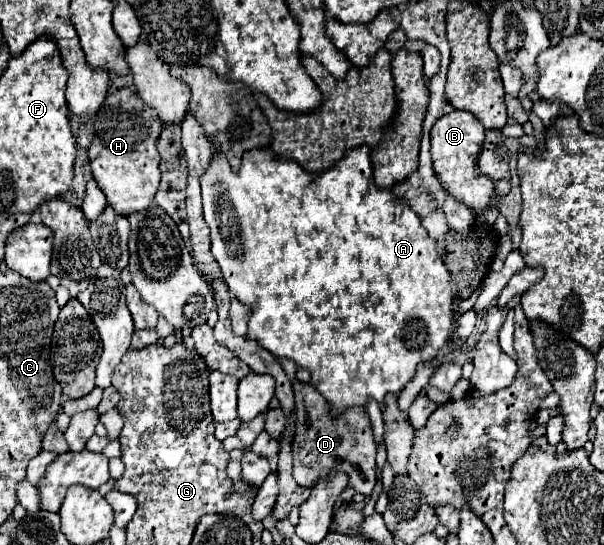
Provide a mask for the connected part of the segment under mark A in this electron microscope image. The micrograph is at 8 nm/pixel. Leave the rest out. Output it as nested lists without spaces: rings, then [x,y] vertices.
[[[366,145],[356,147],[354,151],[346,153],[338,165],[326,169],[326,173],[306,173],[296,161],[282,161],[274,157],[270,147],[258,147],[250,153],[244,153],[238,171],[232,171],[226,153],[214,151],[208,169],[200,177],[202,185],[202,203],[204,203],[204,219],[210,227],[212,239],[212,255],[218,261],[224,281],[230,293],[242,301],[244,305],[252,307],[252,317],[248,321],[248,337],[256,339],[264,349],[272,355],[288,357],[296,361],[300,367],[306,367],[312,373],[312,385],[328,399],[332,405],[332,413],[342,413],[348,407],[364,407],[366,401],[372,397],[376,401],[384,401],[388,393],[400,393],[404,385],[414,377],[416,365],[434,359],[444,347],[452,333],[452,285],[450,273],[444,261],[438,255],[436,241],[428,237],[426,229],[420,223],[420,217],[412,211],[412,207],[396,197],[392,189],[380,189],[372,177],[372,163],[370,163],[370,149]]]

